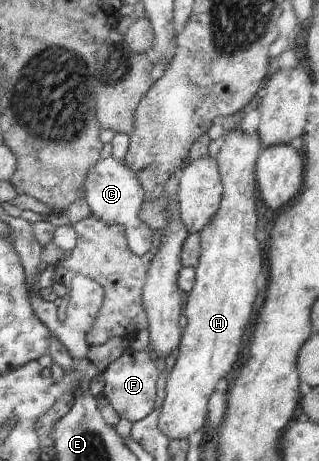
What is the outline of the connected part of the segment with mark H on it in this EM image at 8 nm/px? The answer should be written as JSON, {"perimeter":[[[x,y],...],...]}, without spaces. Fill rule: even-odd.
{"perimeter":[[[241,129],[233,130],[222,138],[221,149],[217,155],[217,163],[222,181],[220,208],[213,219],[198,233],[201,251],[197,267],[194,269],[195,283],[193,289],[185,296],[183,314],[187,317],[187,325],[182,331],[179,353],[173,370],[168,375],[166,397],[162,403],[158,417],[159,429],[170,439],[188,439],[191,434],[205,429],[207,421],[207,404],[209,397],[216,390],[221,378],[232,376],[233,363],[241,351],[241,337],[251,323],[253,303],[257,301],[257,277],[263,269],[261,250],[263,245],[255,236],[257,229],[256,161],[260,156],[261,142],[258,137],[246,137]]]}

